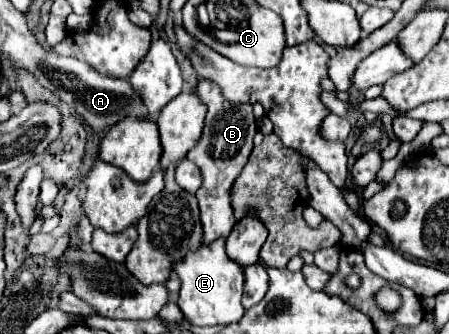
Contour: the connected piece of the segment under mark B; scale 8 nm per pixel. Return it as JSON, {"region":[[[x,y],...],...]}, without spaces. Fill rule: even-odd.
{"region":[[[199,79],[197,81],[197,95],[207,105],[205,127],[199,137],[199,143],[185,155],[193,161],[203,175],[203,185],[197,191],[201,223],[203,223],[203,243],[209,245],[215,239],[227,239],[235,225],[235,217],[231,211],[231,199],[227,199],[227,191],[231,191],[231,183],[237,179],[241,169],[245,167],[249,153],[253,149],[253,137],[257,133],[257,123],[253,117],[253,109],[249,103],[231,103],[223,97],[221,87],[213,81]]]}

